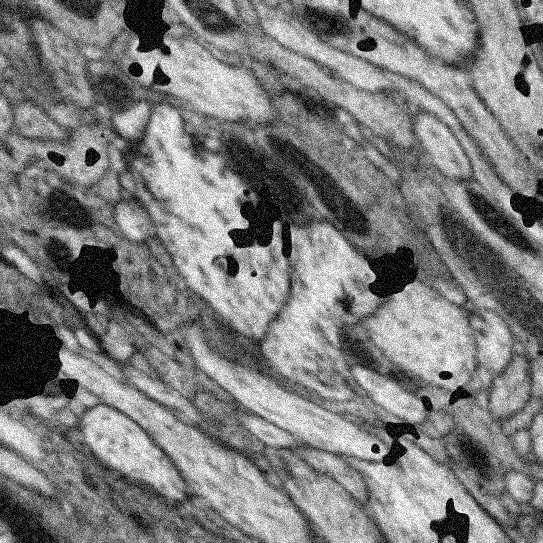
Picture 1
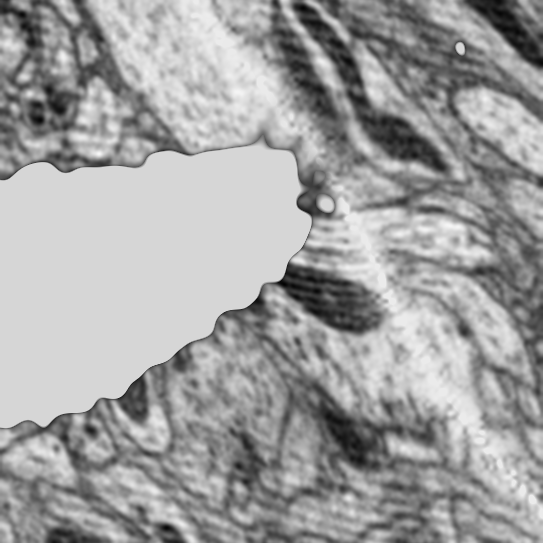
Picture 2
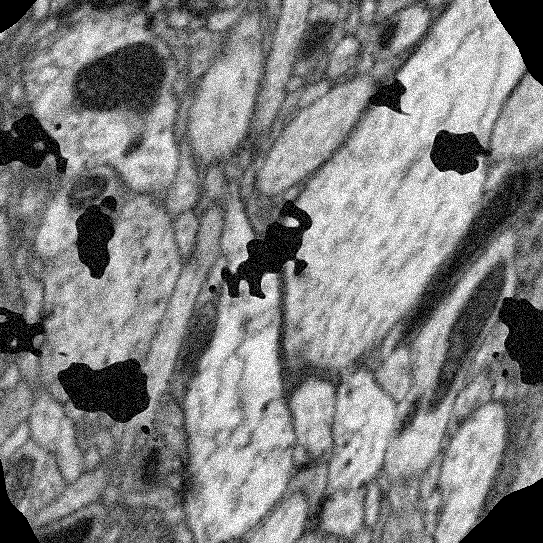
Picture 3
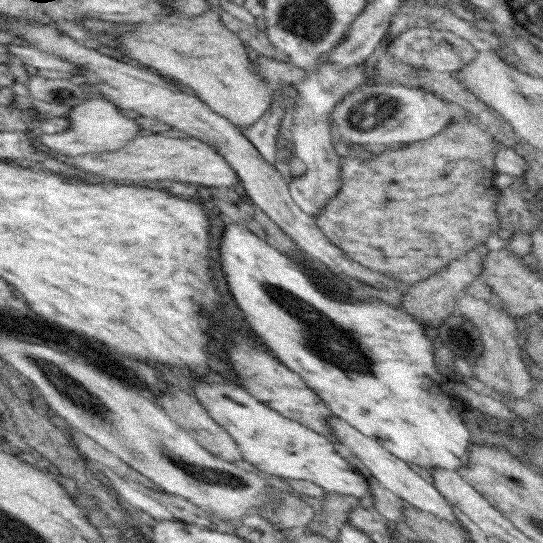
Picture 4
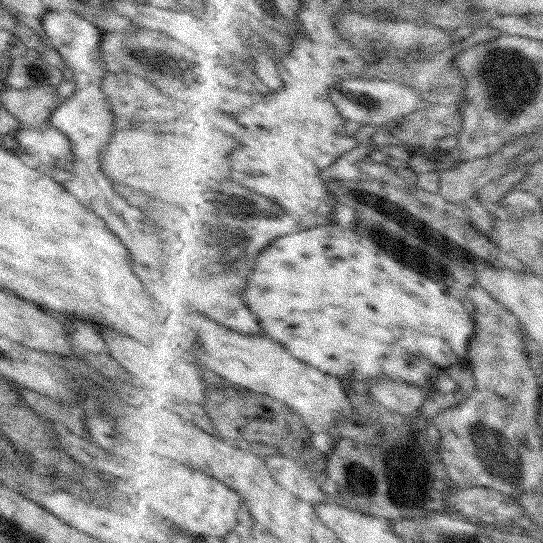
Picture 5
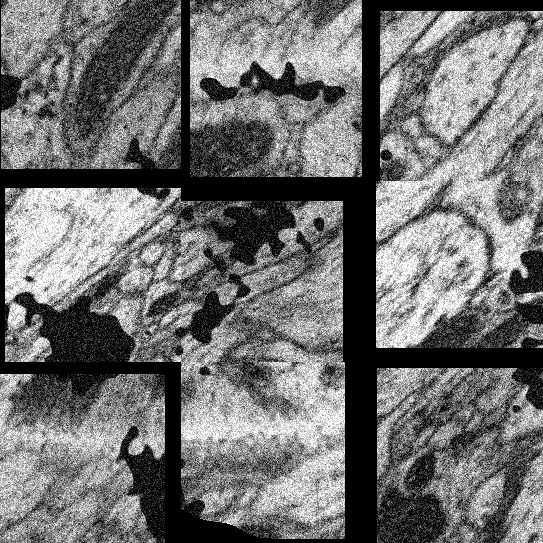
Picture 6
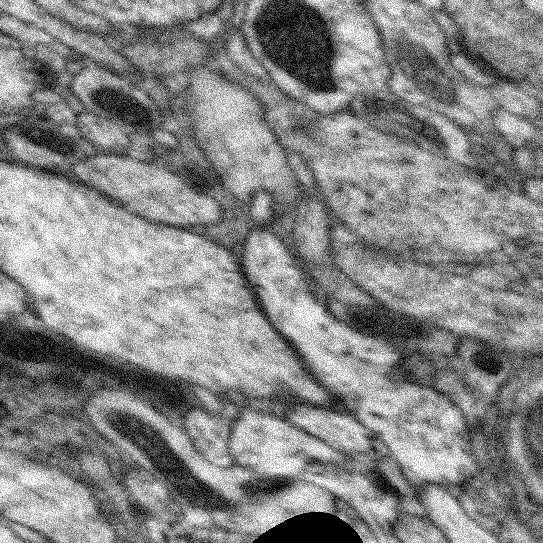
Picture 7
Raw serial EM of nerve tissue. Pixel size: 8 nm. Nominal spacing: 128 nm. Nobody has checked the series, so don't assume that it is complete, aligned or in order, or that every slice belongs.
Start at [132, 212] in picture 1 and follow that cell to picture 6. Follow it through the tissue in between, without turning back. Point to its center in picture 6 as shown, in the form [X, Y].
[483, 503]

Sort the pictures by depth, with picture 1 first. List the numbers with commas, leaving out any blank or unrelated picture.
1, 6, 5, 2, 4, 3, 7

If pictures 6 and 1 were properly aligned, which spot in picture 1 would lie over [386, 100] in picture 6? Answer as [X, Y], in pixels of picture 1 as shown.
[32, 439]

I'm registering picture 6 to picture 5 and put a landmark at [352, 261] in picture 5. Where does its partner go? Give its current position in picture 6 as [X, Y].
[422, 312]

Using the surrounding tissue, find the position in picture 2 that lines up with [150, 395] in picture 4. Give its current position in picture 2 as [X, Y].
[364, 170]

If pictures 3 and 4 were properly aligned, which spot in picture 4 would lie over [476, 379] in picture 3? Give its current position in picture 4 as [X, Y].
[179, 510]

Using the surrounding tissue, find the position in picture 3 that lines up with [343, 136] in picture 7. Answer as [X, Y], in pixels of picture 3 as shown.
[131, 209]

